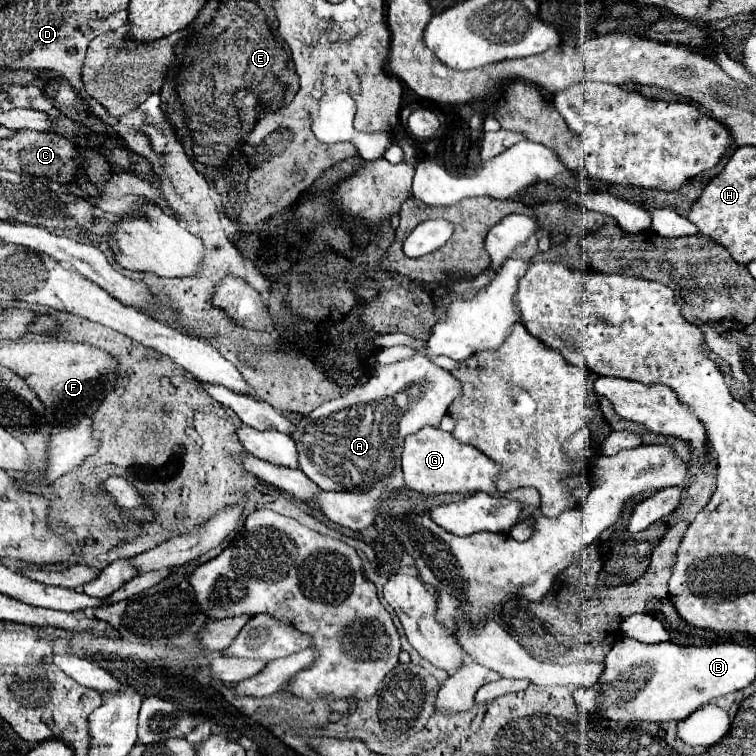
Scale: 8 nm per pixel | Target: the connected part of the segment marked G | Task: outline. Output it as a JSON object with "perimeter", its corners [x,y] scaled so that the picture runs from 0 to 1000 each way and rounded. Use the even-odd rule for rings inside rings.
{"perimeter":[[[558,565],[556,570],[534,581],[532,594],[532,620],[537,644],[571,655],[571,652],[656,652],[653,634],[661,626],[661,618],[648,610],[640,599],[624,589],[601,583],[598,573],[590,573],[577,565]]]}

